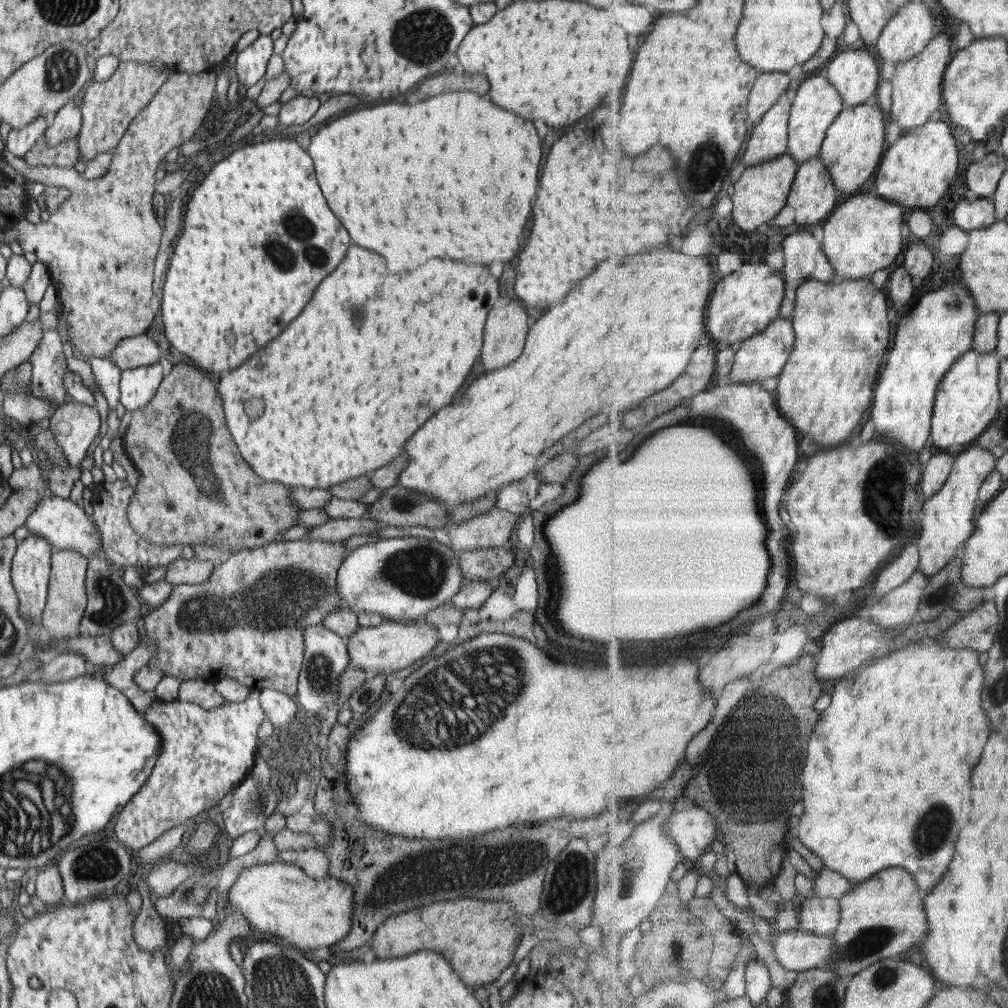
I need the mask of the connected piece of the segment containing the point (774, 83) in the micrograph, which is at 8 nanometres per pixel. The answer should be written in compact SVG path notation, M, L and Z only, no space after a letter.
M776 71L763 73L755 84L751 95L750 114L756 123L760 122L767 112L770 112L784 94L792 88L794 73Z

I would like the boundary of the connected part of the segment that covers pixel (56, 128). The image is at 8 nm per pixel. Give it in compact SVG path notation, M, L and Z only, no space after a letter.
M72 99L56 113L54 122L47 127L46 141L50 146L54 146L66 139L78 137L82 125L81 108L78 108L76 100Z

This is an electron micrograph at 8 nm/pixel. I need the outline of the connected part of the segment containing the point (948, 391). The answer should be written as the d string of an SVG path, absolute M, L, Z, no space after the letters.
M974 348L967 352L954 365L952 371L946 375L941 384L941 390L937 396L937 407L935 408L935 419L933 424L933 440L938 450L940 448L950 448L950 451L958 451L963 444L970 444L989 430L996 420L996 416L1001 414L1000 408L1005 408L1003 402L1002 385L1001 385L1001 366L1002 356L998 349L994 352L982 352Z

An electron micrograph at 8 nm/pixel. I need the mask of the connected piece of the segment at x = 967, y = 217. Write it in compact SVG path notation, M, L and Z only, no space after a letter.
M978 197L974 201L964 198L955 206L953 218L957 227L973 231L996 224L1000 220L997 212L993 197Z

